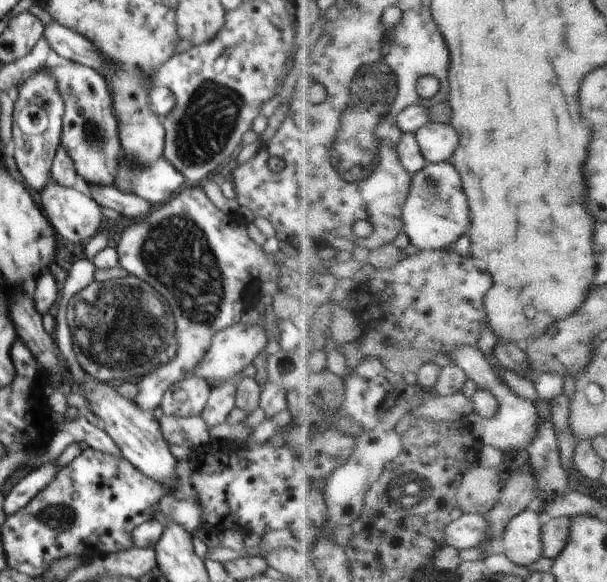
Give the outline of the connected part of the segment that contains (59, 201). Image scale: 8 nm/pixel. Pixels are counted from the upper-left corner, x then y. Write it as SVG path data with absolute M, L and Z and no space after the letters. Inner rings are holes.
M50 180L40 190L40 202L44 216L47 216L55 233L68 242L85 245L105 226L105 216L102 215L100 205L91 196L86 196L73 187L60 186L54 180Z

